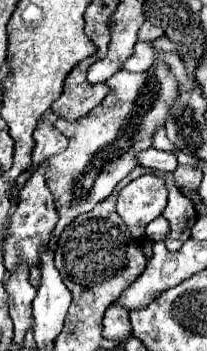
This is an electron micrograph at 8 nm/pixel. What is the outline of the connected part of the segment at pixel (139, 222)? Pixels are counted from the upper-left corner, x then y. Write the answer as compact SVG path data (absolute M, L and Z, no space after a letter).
M140 176L120 190L116 212L136 240L144 240L144 228L164 210L164 180Z

